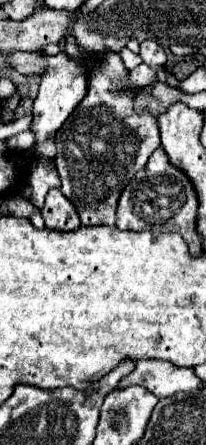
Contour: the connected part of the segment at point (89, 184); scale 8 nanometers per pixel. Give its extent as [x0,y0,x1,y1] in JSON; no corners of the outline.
[55,35,159,225]

